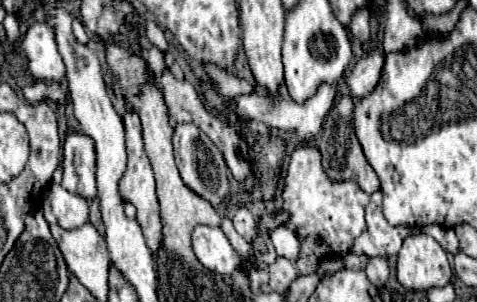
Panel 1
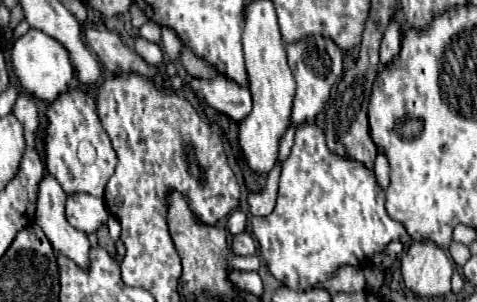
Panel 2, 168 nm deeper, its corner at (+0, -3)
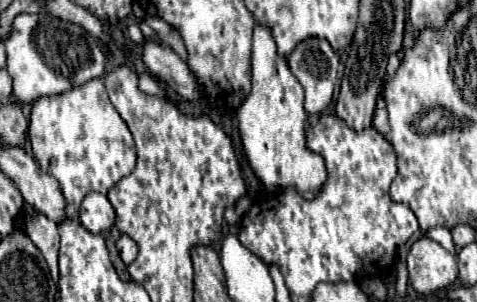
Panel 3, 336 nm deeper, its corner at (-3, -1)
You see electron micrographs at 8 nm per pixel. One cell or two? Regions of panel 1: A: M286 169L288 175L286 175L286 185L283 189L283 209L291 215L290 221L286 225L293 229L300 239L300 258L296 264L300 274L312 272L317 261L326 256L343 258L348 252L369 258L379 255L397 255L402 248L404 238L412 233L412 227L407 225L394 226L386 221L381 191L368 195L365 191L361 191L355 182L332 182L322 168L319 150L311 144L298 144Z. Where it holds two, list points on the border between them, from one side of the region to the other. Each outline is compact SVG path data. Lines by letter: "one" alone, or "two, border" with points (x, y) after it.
A: two, border (371, 195), (364, 208), (365, 226), (353, 241), (349, 251)

